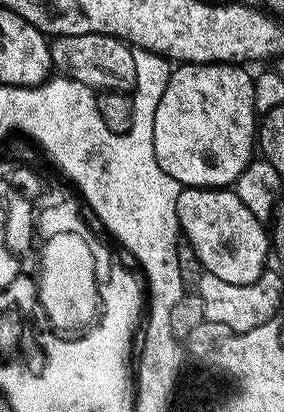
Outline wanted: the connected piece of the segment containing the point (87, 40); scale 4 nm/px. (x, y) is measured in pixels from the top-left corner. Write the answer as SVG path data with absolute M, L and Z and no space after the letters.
M105 32L56 37L49 45L49 53L58 73L83 82L88 88L129 94L137 87L134 49L126 41Z

